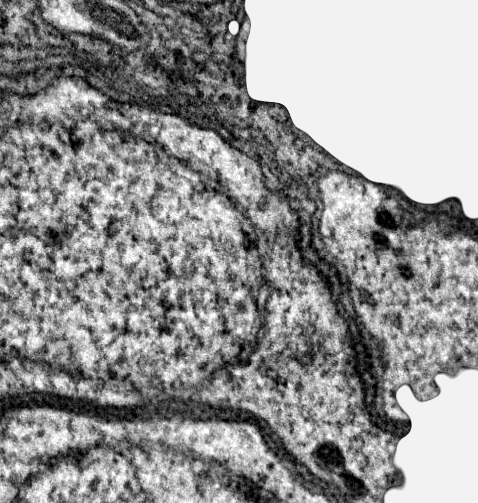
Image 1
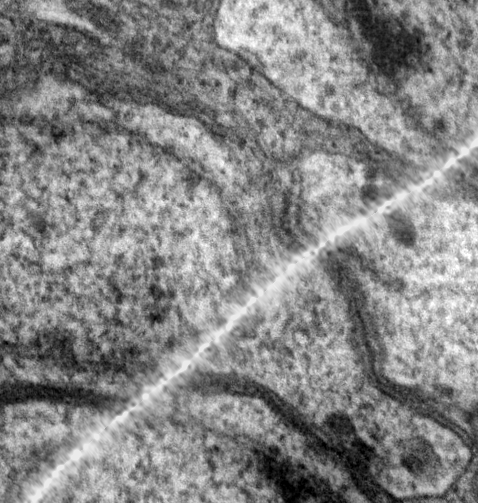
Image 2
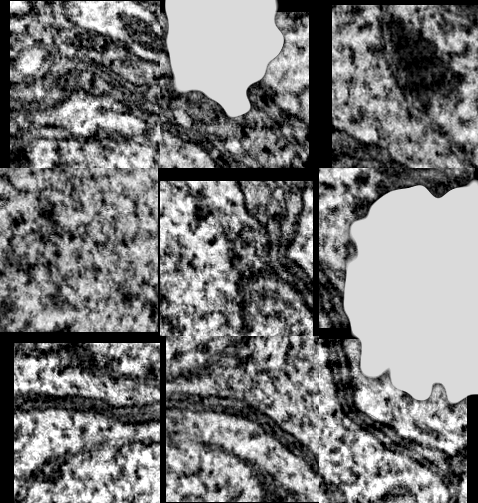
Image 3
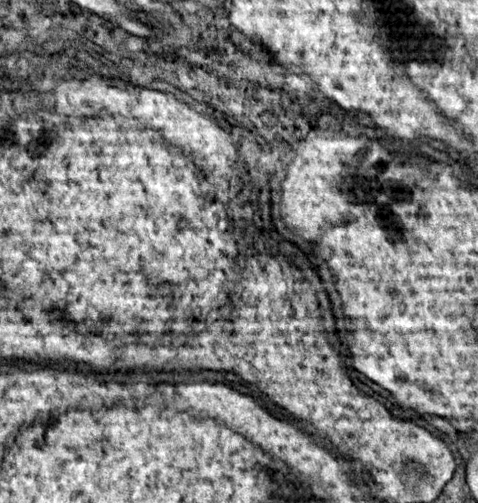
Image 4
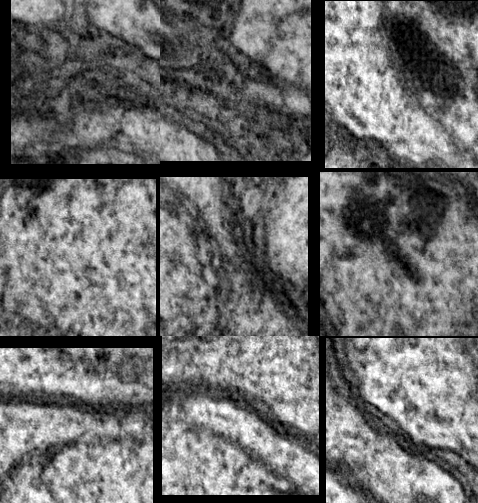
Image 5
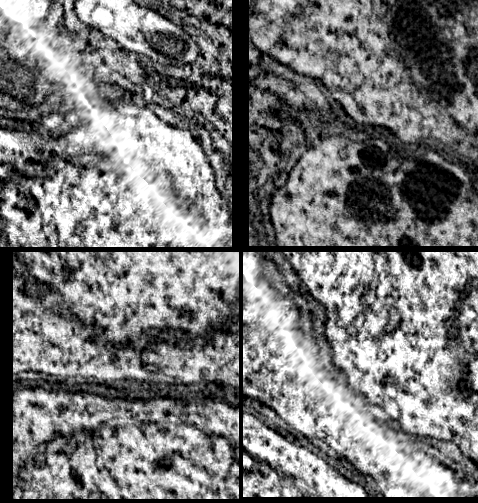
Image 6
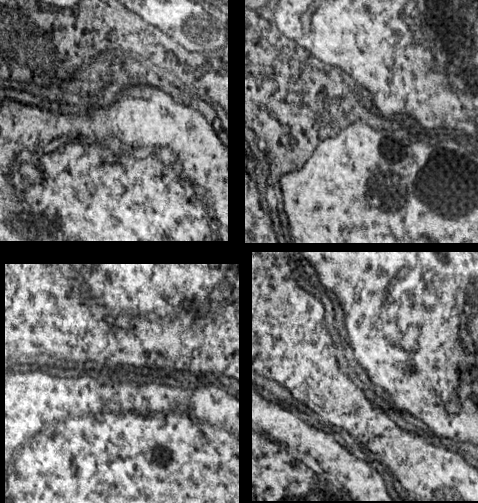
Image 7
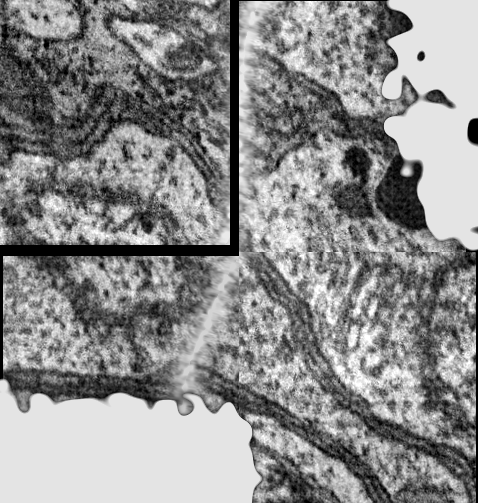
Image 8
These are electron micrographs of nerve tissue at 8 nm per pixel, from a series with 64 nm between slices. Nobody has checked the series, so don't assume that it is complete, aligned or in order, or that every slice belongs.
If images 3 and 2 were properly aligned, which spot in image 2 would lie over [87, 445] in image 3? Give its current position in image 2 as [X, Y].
[72, 431]

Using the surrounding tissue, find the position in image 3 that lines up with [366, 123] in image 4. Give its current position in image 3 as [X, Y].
[385, 157]

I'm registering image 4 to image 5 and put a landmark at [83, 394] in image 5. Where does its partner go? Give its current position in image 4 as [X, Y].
[86, 355]

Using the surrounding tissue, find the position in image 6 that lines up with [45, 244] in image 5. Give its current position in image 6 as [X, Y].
[47, 234]

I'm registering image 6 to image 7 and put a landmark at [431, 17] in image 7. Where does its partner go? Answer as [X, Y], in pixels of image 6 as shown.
[407, 23]

